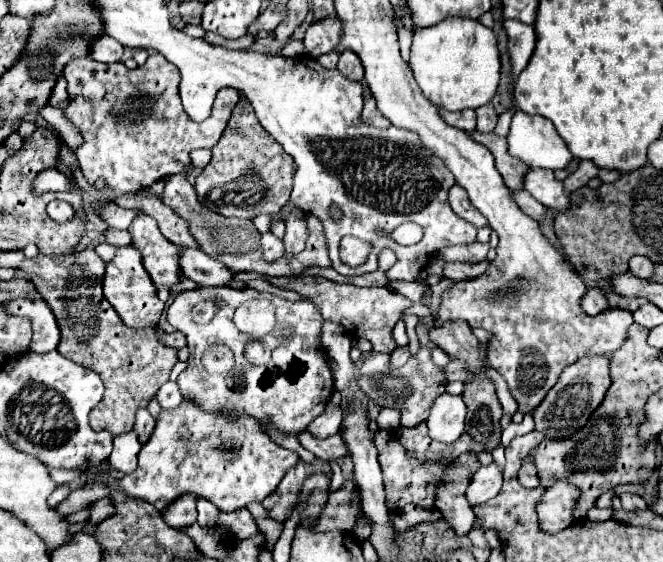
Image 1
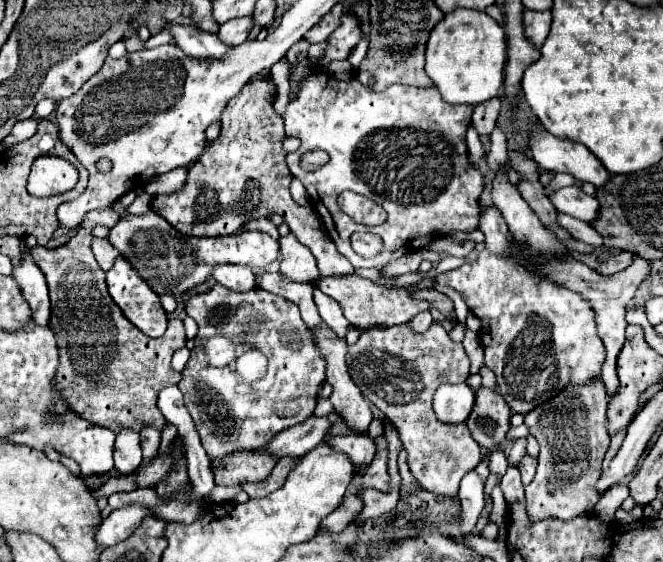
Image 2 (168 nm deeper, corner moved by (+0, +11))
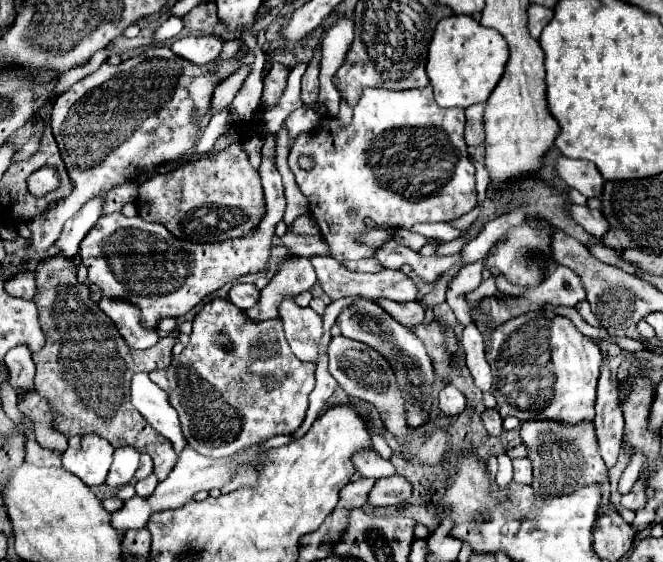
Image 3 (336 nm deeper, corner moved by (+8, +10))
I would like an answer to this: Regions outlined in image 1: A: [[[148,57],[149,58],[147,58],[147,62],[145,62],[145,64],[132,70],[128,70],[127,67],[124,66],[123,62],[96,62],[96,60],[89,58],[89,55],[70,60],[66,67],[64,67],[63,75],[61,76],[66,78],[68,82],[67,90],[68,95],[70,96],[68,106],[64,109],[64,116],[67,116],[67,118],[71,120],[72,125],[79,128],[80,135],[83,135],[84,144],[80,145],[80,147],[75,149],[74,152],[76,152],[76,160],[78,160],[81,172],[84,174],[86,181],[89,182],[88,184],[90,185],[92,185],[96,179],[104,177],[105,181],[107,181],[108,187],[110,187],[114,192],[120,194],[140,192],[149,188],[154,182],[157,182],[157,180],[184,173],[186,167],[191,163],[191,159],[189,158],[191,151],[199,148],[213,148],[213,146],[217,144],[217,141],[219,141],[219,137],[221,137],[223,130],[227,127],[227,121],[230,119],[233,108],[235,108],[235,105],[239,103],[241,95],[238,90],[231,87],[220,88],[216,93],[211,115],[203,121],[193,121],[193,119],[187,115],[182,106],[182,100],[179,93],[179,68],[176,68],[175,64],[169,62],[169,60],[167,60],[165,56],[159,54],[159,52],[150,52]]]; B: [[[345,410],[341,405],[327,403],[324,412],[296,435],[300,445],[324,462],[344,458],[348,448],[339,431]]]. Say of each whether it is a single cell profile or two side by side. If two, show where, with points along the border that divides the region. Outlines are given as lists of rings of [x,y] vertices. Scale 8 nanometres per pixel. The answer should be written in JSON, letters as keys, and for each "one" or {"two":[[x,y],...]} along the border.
{"A":"one","B":{"two":[[306,429],[320,438],[338,433]]}}

